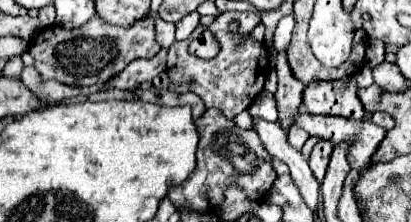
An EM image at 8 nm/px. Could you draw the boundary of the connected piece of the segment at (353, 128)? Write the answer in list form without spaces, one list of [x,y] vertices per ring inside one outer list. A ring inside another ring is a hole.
[[[299,112],[295,114],[295,126],[303,128],[309,136],[317,136],[321,140],[333,142],[333,146],[339,146],[339,142],[351,142],[347,160],[349,166],[355,170],[363,170],[373,152],[377,150],[379,142],[385,136],[385,130],[371,120],[351,120],[341,116],[321,116],[321,114],[307,114]]]

